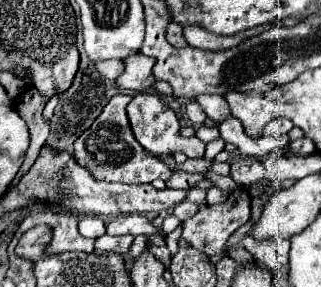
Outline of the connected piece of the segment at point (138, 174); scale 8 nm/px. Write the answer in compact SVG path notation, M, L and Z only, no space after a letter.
M130 94L112 96L112 100L104 106L100 116L94 120L92 128L84 130L82 136L78 136L74 144L74 158L80 166L92 172L96 180L124 182L124 184L142 184L142 182L152 182L156 178L168 180L174 170L160 158L146 152L132 136L128 116L126 116L126 106L130 100L132 100Z

